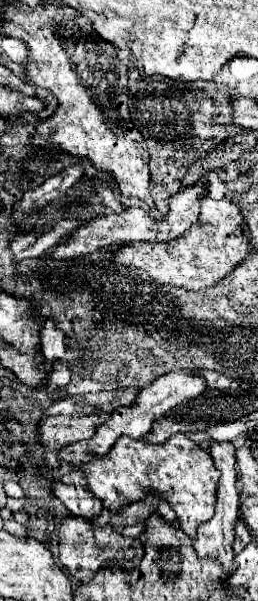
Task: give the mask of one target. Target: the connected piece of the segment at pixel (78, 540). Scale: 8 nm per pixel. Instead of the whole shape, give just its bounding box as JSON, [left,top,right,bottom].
[59,517,143,581]

